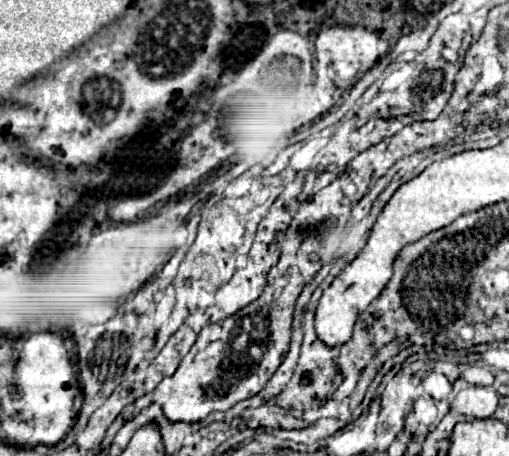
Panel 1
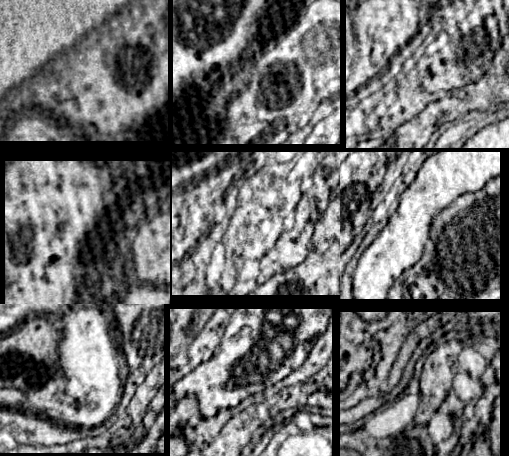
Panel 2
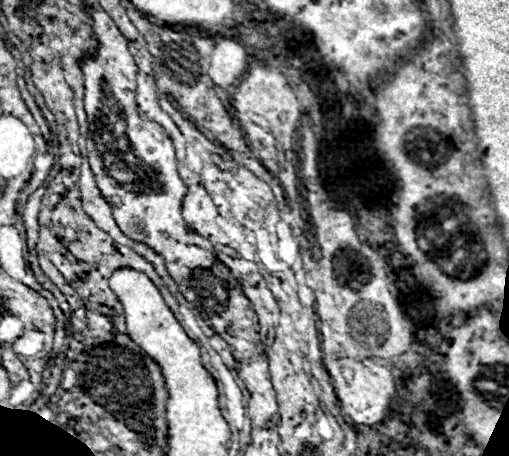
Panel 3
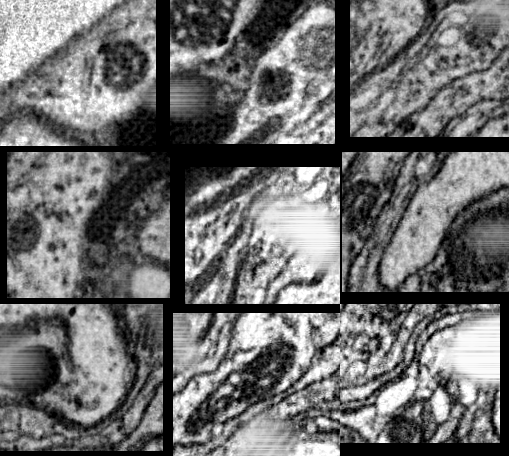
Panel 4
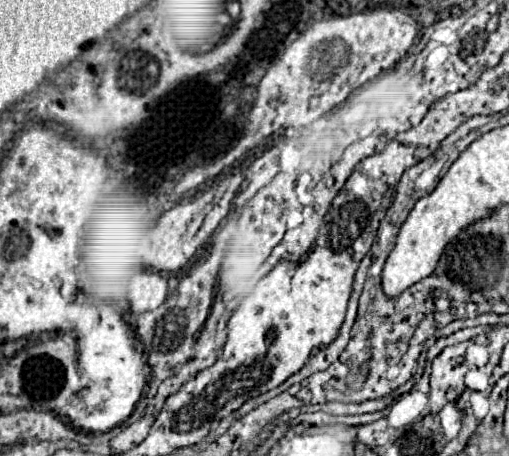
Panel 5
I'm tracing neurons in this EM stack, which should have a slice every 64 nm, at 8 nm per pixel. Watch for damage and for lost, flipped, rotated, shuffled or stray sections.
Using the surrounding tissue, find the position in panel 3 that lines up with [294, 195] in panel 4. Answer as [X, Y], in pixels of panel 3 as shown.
[270, 232]

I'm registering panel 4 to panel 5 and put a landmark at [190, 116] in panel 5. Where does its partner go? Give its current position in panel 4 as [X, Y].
[186, 106]

